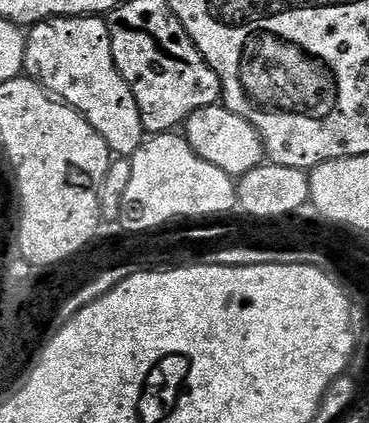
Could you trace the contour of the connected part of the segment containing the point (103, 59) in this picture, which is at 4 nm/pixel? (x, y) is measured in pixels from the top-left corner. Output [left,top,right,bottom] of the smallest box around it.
[24,16,147,158]

